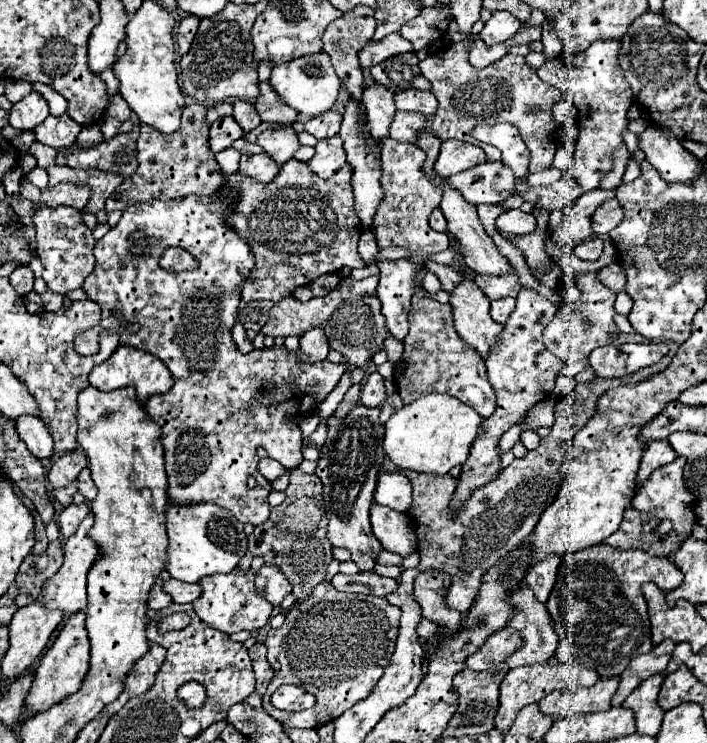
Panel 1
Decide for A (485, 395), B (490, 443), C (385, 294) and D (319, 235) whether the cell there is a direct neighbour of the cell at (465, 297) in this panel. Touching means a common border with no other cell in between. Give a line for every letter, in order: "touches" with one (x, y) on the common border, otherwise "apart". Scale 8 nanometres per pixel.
A: touches (462, 337)
B: touches (495, 342)
C: apart
D: apart

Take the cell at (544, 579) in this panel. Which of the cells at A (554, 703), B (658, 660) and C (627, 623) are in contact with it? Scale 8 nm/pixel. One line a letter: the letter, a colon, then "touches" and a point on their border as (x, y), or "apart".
A: apart
B: apart
C: touches (555, 578)

